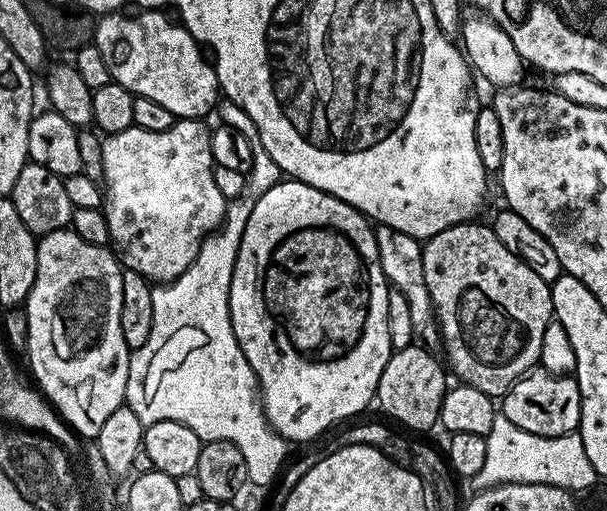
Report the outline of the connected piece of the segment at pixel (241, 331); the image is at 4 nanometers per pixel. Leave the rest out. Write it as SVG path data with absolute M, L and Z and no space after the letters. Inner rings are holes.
M283 180L283 181L281 181L281 182L277 182L277 184L275 184L275 185L274 185L274 186L273 186L273 187L272 187L272 188L268 188L268 192L264 192L264 196L260 196L260 197L259 197L259 198L256 198L256 199L254 199L254 207L253 207L253 208L252 208L252 216L248 216L248 224L244 224L244 236L243 236L243 237L242 237L242 239L241 239L241 240L240 240L240 252L239 252L239 253L238 253L238 255L237 255L237 256L236 256L236 268L235 268L235 269L234 269L234 271L233 271L233 272L232 272L232 284L231 284L231 285L230 285L230 319L231 319L231 320L232 320L232 332L236 332L236 340L237 340L237 341L238 341L238 343L239 343L239 344L240 344L240 348L241 348L241 349L242 349L242 351L243 351L243 352L244 352L244 356L245 356L245 357L246 357L246 359L247 359L247 360L248 360L248 364L252 364L252 372L253 372L253 373L254 373L254 375L255 375L255 376L257 376L257 377L258 377L258 388L259 388L259 391L260 391L260 394L261 394L261 399L262 399L262 411L263 411L263 412L265 412L265 413L266 413L266 418L267 418L267 420L269 420L269 422L270 422L270 427L271 427L271 428L273 428L273 430L274 430L274 431L275 431L275 432L276 432L276 433L277 433L277 434L279 434L279 436L281 436L281 438L285 438L285 439L286 439L286 441L287 441L287 443L290 443L290 444L294 444L294 442L310 442L310 441L311 441L311 442L310 442L310 443L313 443L313 442L314 442L314 441L315 441L315 440L318 440L318 439L314 439L314 440L313 440L313 438L318 438L318 437L320 437L320 436L321 436L321 434L322 434L322 433L324 433L324 432L325 432L325 430L326 430L326 429L328 429L328 428L329 428L329 426L330 426L330 425L332 425L332 424L333 424L333 422L342 422L342 421L343 421L343 422L342 422L342 423L345 423L345 422L346 422L346 421L347 421L347 420L350 420L350 419L346 419L346 420L345 420L345 418L350 418L350 417L352 417L352 416L353 416L353 414L358 414L358 413L360 413L360 412L361 412L361 410L362 410L362 409L364 409L364 408L365 408L365 406L366 406L366 405L368 405L368 404L369 404L369 402L371 402L371 403L373 403L373 402L374 402L374 401L375 401L375 398L376 398L376 395L377 395L377 392L378 392L378 385L379 385L379 384L380 384L380 376L381 376L381 375L382 375L382 373L383 373L383 372L384 372L384 364L388 364L388 360L389 360L389 359L390 359L390 355L391 355L391 353L392 353L392 351L391 351L391 349L390 349L390 341L389 341L389 340L388 340L388 296L389 296L389 295L390 295L390 292L391 292L391 289L392 289L392 287L391 287L391 285L390 285L390 283L389 283L389 282L387 282L387 281L386 281L386 277L385 277L385 276L384 276L384 268L380 268L380 252L379 252L379 251L378 251L378 248L377 248L377 246L376 246L376 236L375 236L375 235L374 235L374 226L373 226L373 225L372 225L372 223L371 223L371 221L370 221L370 219L368 219L368 218L366 218L366 217L365 217L365 216L363 216L363 215L362 215L362 214L361 214L361 212L359 212L359 210L357 210L357 209L356 209L356 208L352 208L352 207L351 207L351 206L349 206L349 205L348 205L348 204L344 204L344 200L336 200L336 196L332 196L332 195L331 195L331 194L329 194L329 193L328 193L328 192L320 192L320 188L312 188L312 187L311 187L311 186L309 186L309 185L308 185L308 184L304 184L304 183L303 183L303 182L296 182L296 181L293 181L293 180Z

